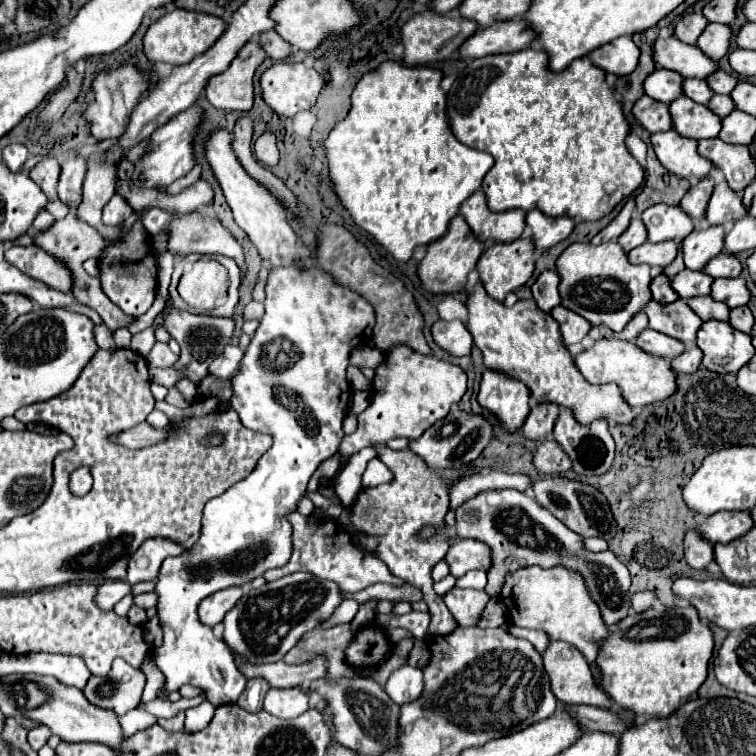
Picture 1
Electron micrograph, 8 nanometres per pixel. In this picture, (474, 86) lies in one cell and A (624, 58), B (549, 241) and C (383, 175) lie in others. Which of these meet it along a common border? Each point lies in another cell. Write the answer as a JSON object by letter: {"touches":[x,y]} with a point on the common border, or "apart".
{"A":{"touches":[595,65]},"B":{"touches":[550,216]},"C":{"touches":[466,144]}}

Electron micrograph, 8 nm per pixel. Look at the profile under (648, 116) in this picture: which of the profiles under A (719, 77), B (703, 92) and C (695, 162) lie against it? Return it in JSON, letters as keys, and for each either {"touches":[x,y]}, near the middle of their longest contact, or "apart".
{"A":"apart","B":"apart","C":{"touches":[661,131]}}

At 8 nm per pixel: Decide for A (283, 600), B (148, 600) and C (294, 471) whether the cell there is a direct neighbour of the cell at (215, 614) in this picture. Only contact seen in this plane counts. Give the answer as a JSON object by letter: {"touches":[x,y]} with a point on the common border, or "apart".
{"A":{"touches":[233,605]},"B":"apart","C":{"touches":[205,599]}}

